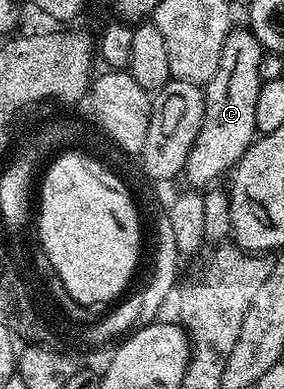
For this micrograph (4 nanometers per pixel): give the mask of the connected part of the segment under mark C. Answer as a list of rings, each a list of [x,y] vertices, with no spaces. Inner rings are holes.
[[[247,26],[233,27],[222,42],[222,58],[218,58],[218,70],[214,70],[214,78],[204,88],[202,126],[198,130],[198,138],[194,138],[190,158],[186,158],[182,173],[183,179],[192,183],[189,185],[215,185],[219,181],[216,179],[223,172],[224,175],[231,173],[244,151],[257,139],[254,106],[258,102],[258,90],[262,83],[259,66],[265,59],[266,49]]]

